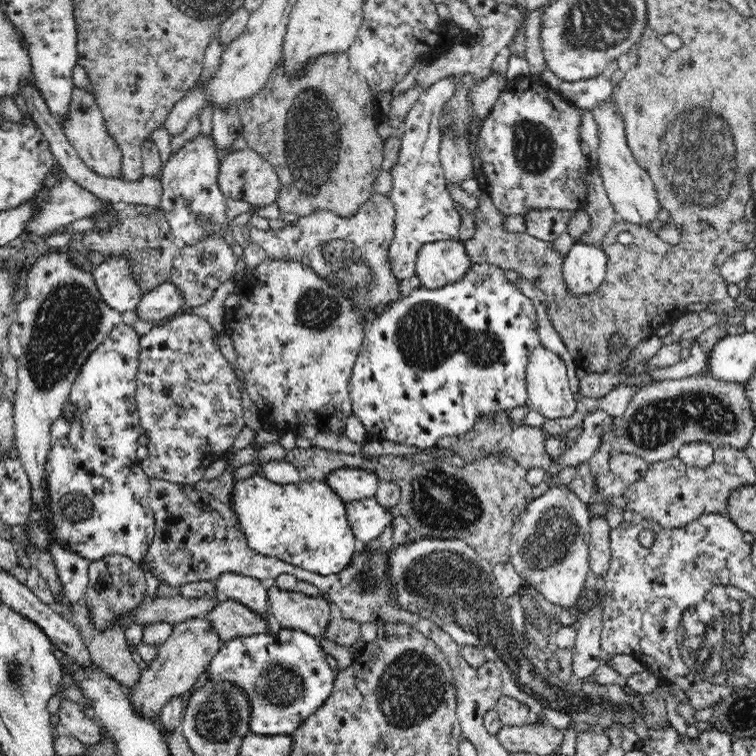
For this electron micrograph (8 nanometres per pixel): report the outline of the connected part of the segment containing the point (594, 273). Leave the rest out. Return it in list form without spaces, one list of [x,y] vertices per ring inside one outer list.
[[[576,244],[563,258],[563,282],[571,296],[590,296],[604,283],[607,255],[601,248]]]

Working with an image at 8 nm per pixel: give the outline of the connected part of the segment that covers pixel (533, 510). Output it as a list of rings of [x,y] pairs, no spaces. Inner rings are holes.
[[[565,485],[548,488],[544,496],[530,502],[512,527],[509,562],[524,585],[532,586],[548,602],[572,608],[582,598],[589,568],[588,505]]]

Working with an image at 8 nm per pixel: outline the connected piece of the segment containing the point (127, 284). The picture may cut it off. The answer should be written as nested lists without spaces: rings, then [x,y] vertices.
[[[112,256],[106,261],[98,261],[93,270],[93,278],[102,300],[120,313],[136,311],[143,296],[130,276],[128,265],[124,258]]]

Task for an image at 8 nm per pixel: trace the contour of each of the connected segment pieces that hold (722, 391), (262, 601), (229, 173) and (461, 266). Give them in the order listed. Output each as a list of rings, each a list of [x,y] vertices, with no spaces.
[[[706,374],[655,382],[640,389],[618,419],[614,433],[620,450],[651,463],[676,457],[679,448],[689,442],[742,449],[749,444],[754,428],[744,384],[716,380]]]
[[[234,572],[224,573],[217,578],[215,585],[224,593],[228,599],[244,604],[256,615],[260,615],[266,621],[266,633],[277,635],[277,632],[270,627],[269,601],[267,600],[268,590],[262,586],[261,580],[252,577],[242,576]]]
[[[250,147],[230,151],[220,159],[217,183],[226,198],[244,200],[252,207],[274,203],[280,191],[280,181],[274,167]]]
[[[437,241],[420,248],[416,275],[421,287],[435,290],[459,282],[472,265],[462,242]]]

